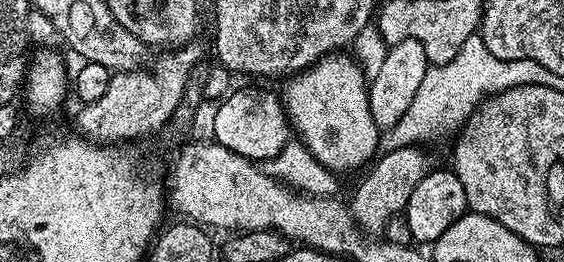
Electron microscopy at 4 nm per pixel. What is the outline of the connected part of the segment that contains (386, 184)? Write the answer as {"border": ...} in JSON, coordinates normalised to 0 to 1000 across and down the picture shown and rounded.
{"border":[[[738,553],[683,576],[651,641],[652,672],[633,706],[631,733],[626,737],[624,760],[621,756],[624,824],[640,870],[660,889],[672,885],[684,859],[684,844],[691,844],[691,828],[715,809],[716,786],[727,767],[727,737],[734,737],[734,706],[741,706],[741,691],[748,691],[748,676],[757,668],[762,649],[757,599],[745,576],[748,576],[746,565]]]}

